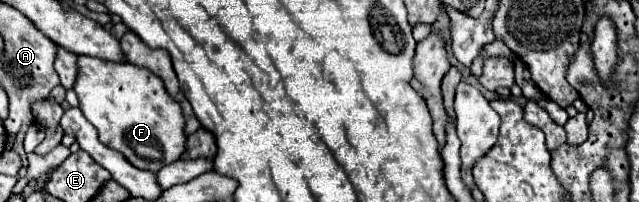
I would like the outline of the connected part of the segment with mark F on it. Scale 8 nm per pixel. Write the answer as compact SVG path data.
M89 55L77 57L77 79L75 93L79 97L79 109L85 119L99 131L101 143L111 149L121 151L131 165L147 171L157 171L167 163L173 163L185 151L185 133L183 133L183 113L179 103L165 91L163 81L151 73L147 67L131 65L129 61L105 61Z

